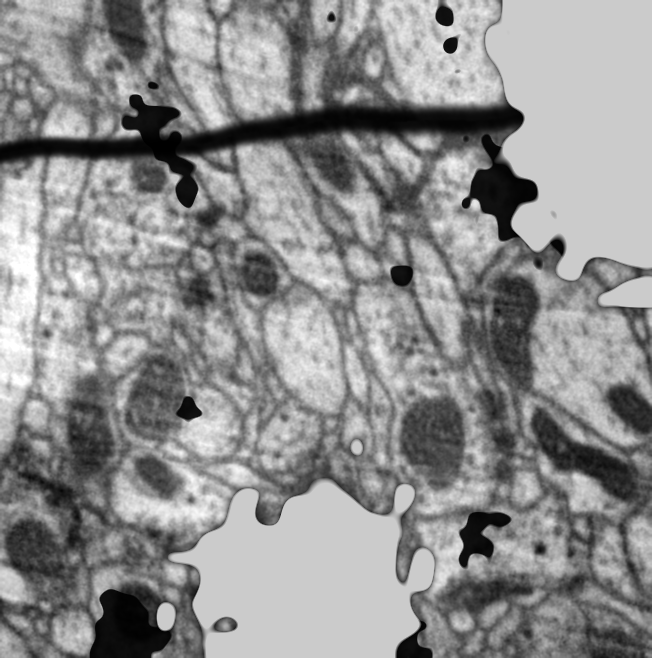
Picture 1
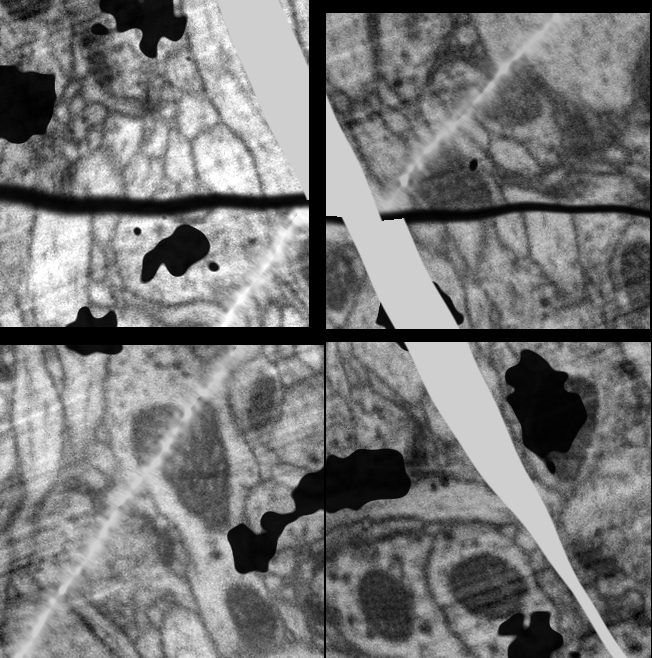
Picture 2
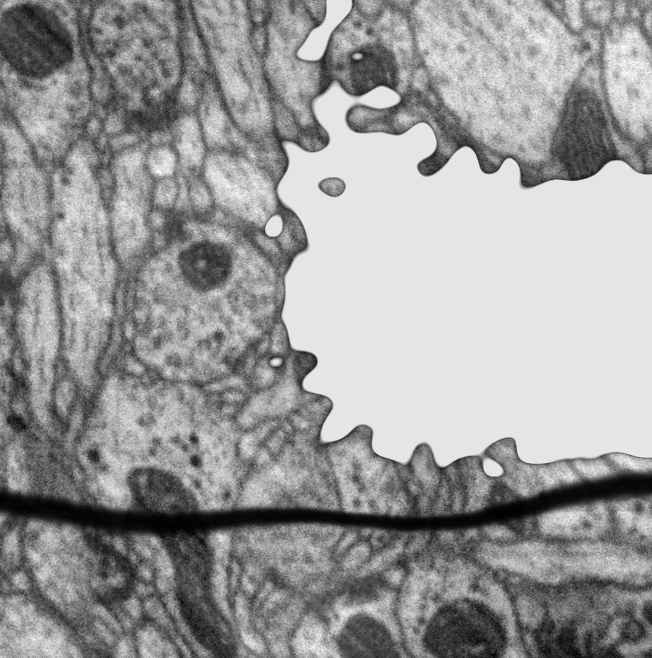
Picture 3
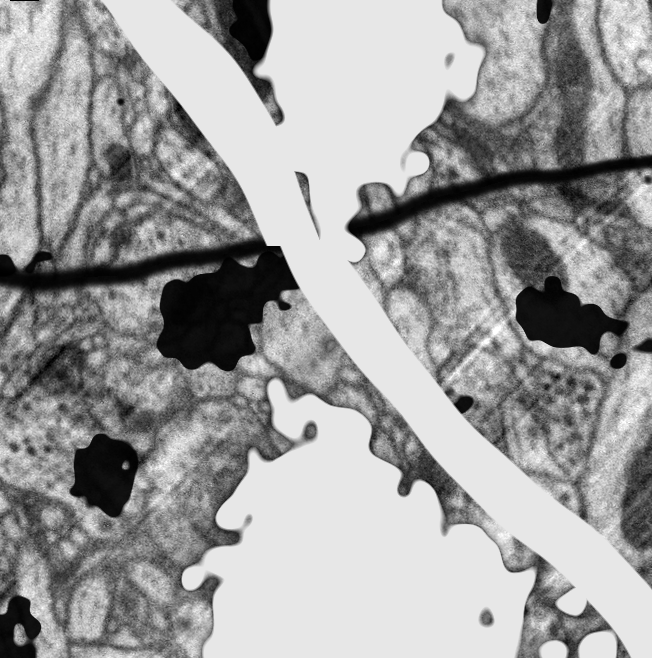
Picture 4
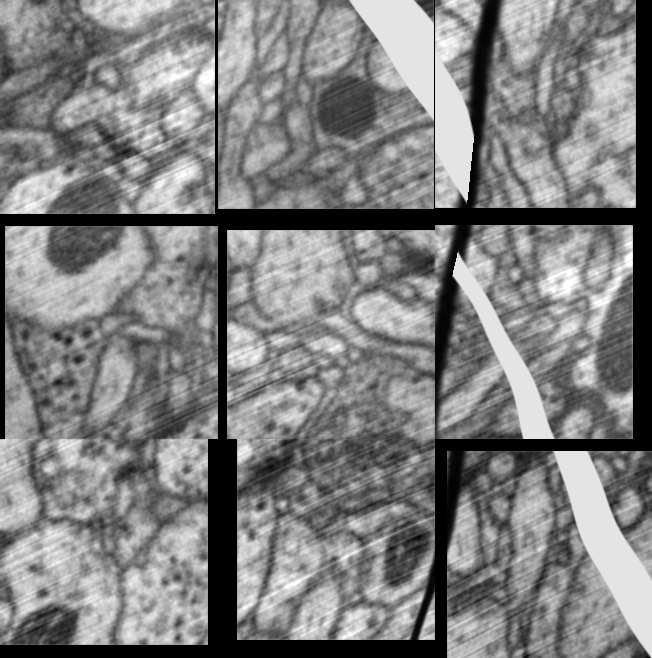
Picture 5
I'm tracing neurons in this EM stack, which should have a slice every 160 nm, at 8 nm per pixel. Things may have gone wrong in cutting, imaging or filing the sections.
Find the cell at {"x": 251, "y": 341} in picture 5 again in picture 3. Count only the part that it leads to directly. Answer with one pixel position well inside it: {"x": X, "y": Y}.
{"x": 424, "y": 461}

